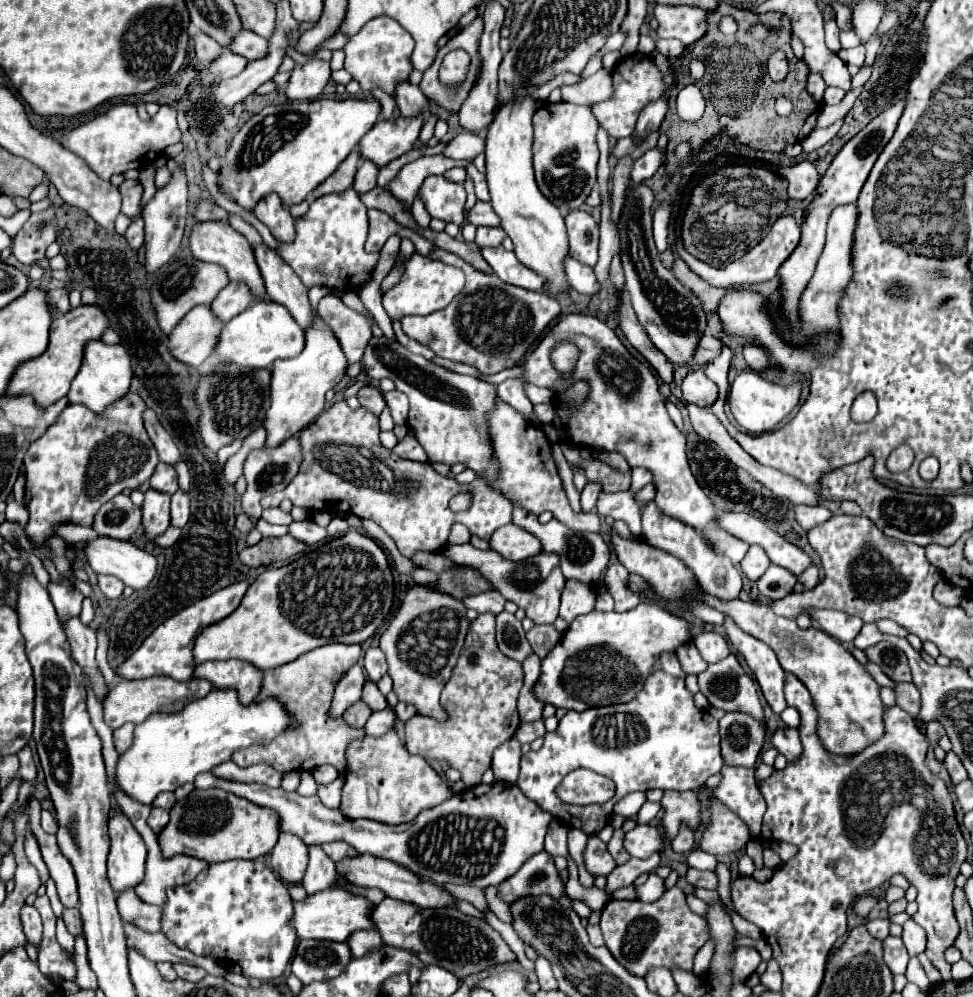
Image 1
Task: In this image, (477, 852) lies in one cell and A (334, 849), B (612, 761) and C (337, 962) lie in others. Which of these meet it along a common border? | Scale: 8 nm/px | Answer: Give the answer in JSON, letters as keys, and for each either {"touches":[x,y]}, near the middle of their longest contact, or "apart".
{"A":{"touches":[343,842]},"B":{"touches":[533,800]},"C":"apart"}

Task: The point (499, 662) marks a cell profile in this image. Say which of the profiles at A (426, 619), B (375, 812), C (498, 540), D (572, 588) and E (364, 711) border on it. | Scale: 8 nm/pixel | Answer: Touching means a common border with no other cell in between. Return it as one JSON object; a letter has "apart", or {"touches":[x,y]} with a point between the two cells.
{"A":{"touches":[445,684]},"B":{"touches":[415,754]},"C":"apart","D":"apart","E":"apart"}

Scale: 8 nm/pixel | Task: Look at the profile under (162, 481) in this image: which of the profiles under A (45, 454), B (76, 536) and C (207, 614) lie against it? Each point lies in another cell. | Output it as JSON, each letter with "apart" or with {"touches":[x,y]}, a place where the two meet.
{"A":{"touches":[153,471]},"B":"apart","C":"apart"}

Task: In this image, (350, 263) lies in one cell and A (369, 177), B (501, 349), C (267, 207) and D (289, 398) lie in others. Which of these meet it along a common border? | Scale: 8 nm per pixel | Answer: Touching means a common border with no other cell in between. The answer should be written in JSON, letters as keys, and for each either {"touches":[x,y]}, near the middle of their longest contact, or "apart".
{"A":{"touches":[355,191]},"B":{"touches":[367,236]},"C":{"touches":[294,235]},"D":{"touches":[322,285]}}

